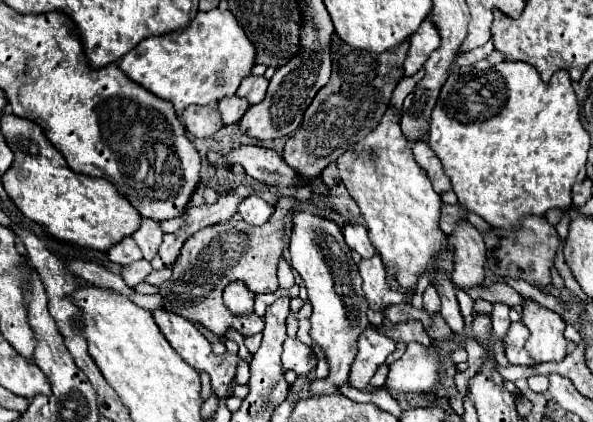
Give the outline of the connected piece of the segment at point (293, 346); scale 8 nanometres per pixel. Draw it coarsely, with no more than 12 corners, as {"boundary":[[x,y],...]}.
{"boundary":[[286,339],[284,371],[310,371],[310,349],[300,339]]}

